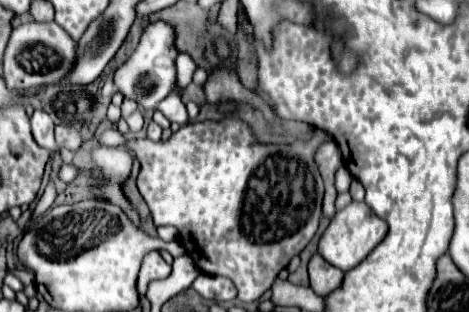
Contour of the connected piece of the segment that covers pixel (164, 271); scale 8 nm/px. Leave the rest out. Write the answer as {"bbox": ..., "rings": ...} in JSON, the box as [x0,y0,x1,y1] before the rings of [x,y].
{"bbox":[138,252,170,296],"rings":[[[150,252],[144,262],[142,262],[142,270],[138,276],[138,292],[140,296],[146,296],[148,284],[152,280],[162,280],[170,276],[170,266],[164,262],[164,258],[160,256],[160,252]]]}

